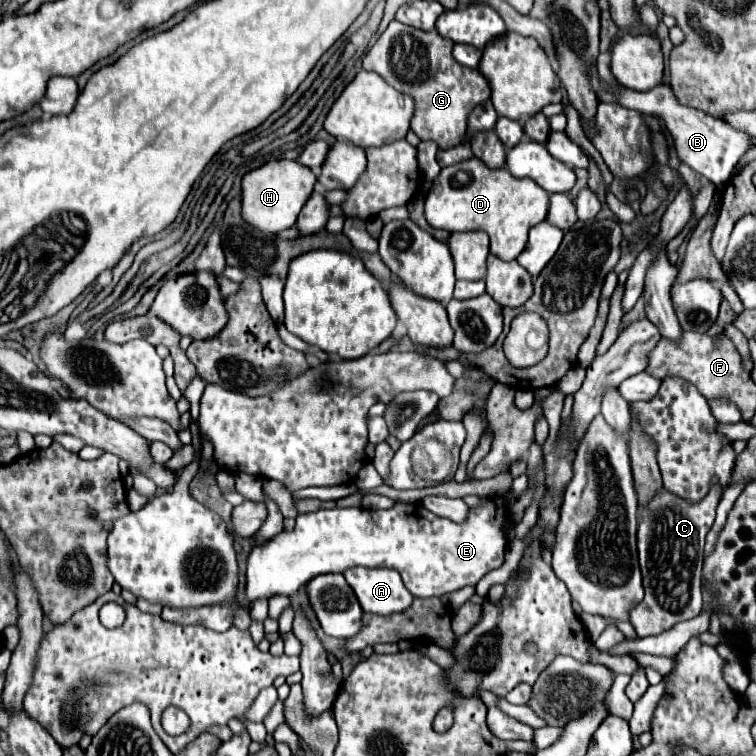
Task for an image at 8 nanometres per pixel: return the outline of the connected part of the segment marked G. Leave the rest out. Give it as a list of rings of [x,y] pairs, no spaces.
[[[391,21],[385,33],[363,57],[363,69],[379,73],[391,87],[411,95],[415,103],[411,131],[421,141],[435,141],[439,149],[455,147],[465,137],[467,115],[491,95],[487,79],[477,71],[459,65],[451,55],[451,39],[443,39],[435,29],[421,31],[399,21]]]

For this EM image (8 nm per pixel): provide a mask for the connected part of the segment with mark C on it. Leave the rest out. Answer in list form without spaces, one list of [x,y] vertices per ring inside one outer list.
[[[711,483],[711,491],[707,497],[703,497],[699,503],[687,503],[685,499],[679,499],[679,495],[669,495],[667,489],[661,489],[655,493],[655,497],[647,503],[647,507],[639,507],[639,525],[637,525],[637,545],[639,545],[639,565],[643,573],[643,587],[645,587],[645,599],[631,609],[629,619],[635,627],[639,637],[659,635],[667,629],[671,629],[679,621],[693,619],[701,613],[701,567],[703,567],[703,545],[705,535],[711,529],[715,521],[715,509],[723,495],[723,487],[719,483]]]

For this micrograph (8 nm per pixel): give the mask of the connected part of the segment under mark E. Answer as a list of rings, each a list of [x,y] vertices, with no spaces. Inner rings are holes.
[[[481,497],[477,507],[471,507],[463,523],[451,523],[423,509],[419,503],[395,503],[391,509],[325,509],[311,515],[299,515],[291,533],[279,533],[263,549],[255,547],[247,559],[247,601],[283,593],[293,595],[301,585],[321,573],[343,573],[349,567],[391,567],[401,573],[405,587],[415,597],[447,595],[465,585],[477,585],[483,575],[503,565],[507,547],[505,527],[509,525],[509,509],[503,497]]]

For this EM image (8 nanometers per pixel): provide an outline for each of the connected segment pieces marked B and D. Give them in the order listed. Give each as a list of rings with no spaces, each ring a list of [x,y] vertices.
[[[661,83],[659,87],[653,87],[651,91],[639,91],[639,93],[617,85],[615,97],[617,97],[617,103],[627,107],[627,109],[635,109],[635,111],[641,111],[645,115],[661,117],[665,121],[671,137],[673,137],[679,161],[689,165],[691,169],[695,169],[697,173],[701,173],[709,181],[713,181],[717,189],[725,187],[725,183],[731,179],[731,171],[733,171],[735,163],[741,159],[741,155],[749,147],[755,145],[747,133],[735,131],[733,127],[725,125],[723,121],[719,121],[719,119],[715,119],[699,109],[679,105],[675,99],[675,93],[671,91],[671,87],[667,83]]]
[[[471,157],[463,163],[455,163],[451,167],[443,167],[439,177],[433,181],[433,187],[425,199],[425,217],[427,223],[435,229],[443,229],[449,233],[455,231],[485,231],[489,235],[489,249],[495,257],[503,261],[513,261],[527,243],[527,233],[537,223],[545,221],[549,207],[549,193],[543,191],[531,179],[517,179],[507,169],[489,169],[477,157]]]

